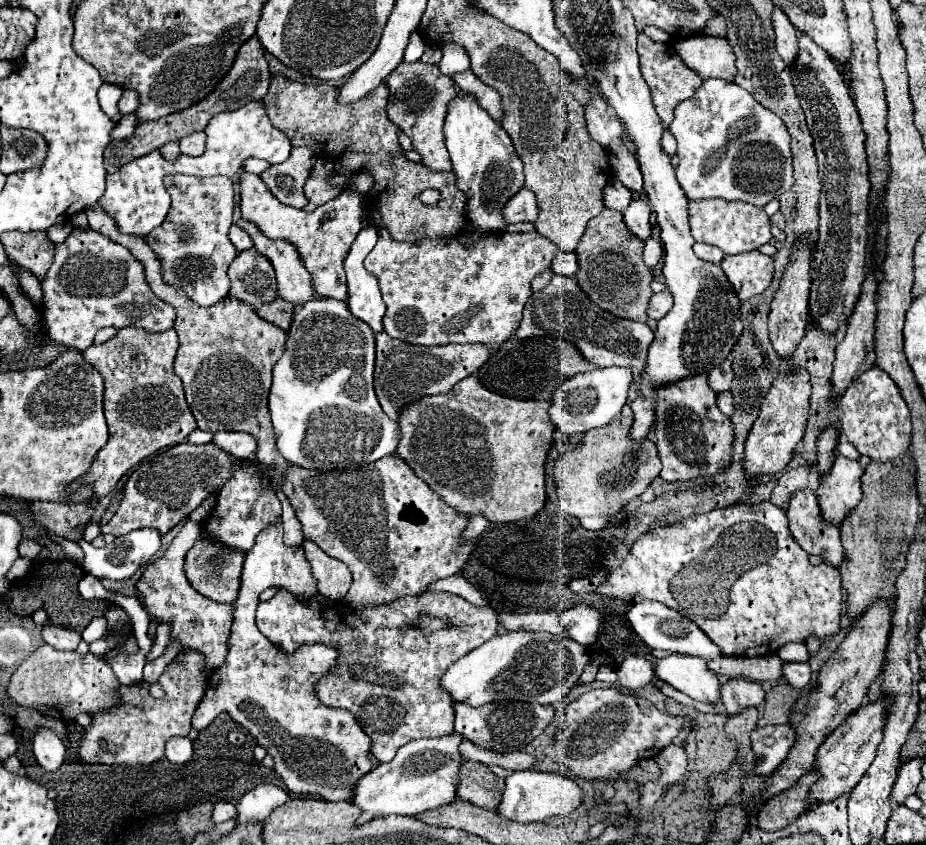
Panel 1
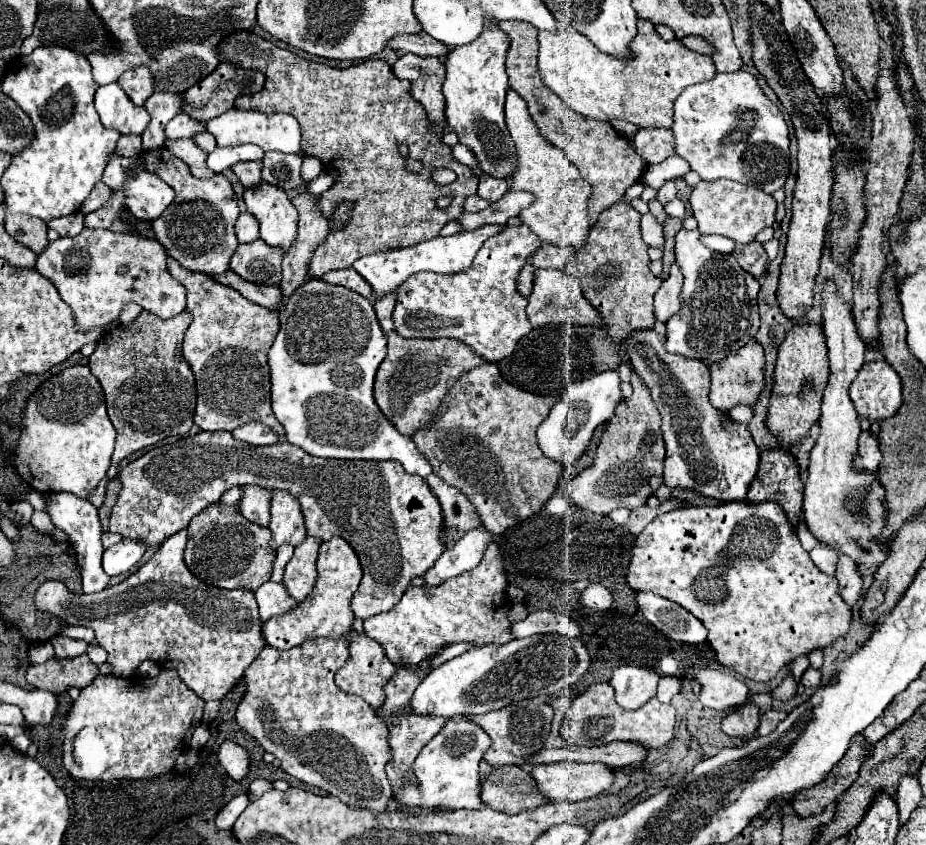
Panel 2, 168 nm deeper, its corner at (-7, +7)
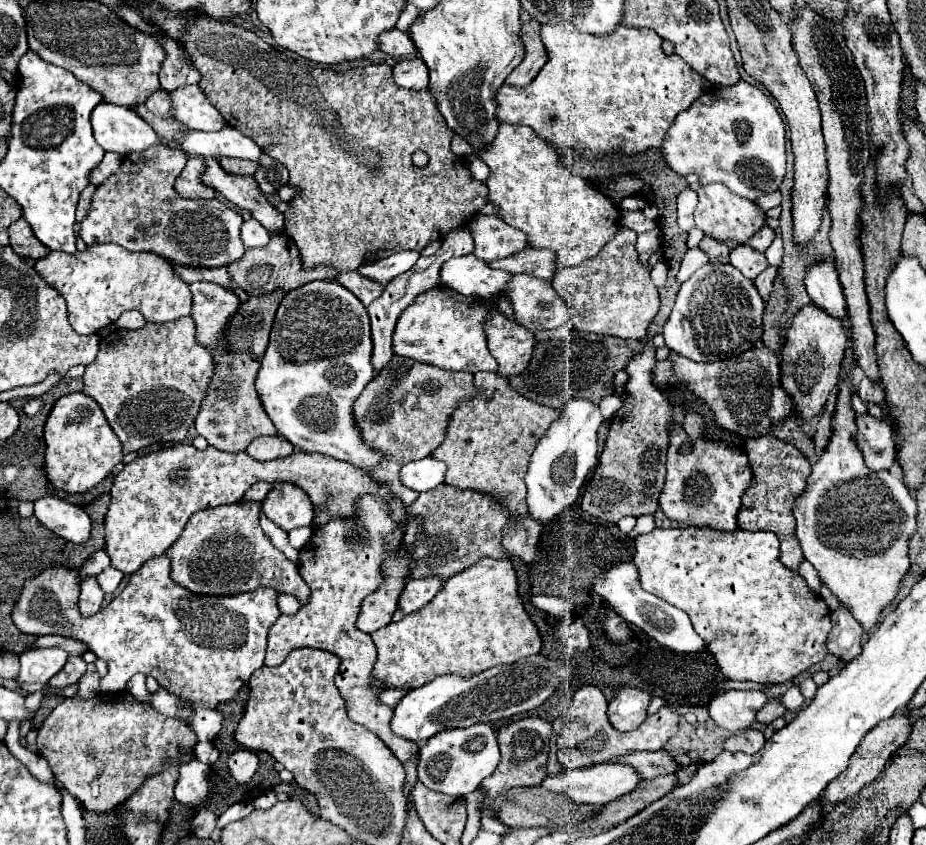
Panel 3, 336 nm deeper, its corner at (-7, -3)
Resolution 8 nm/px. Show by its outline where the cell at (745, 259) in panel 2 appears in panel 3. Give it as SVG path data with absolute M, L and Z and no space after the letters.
M737 246L733 252L731 252L731 264L747 278L755 280L769 264L767 264L767 258L763 252L757 252L753 250L751 246Z

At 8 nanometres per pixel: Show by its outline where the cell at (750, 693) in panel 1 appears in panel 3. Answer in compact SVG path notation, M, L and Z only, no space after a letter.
M747 728L743 732L737 732L735 736L729 736L725 742L723 742L723 748L729 750L729 752L747 752L747 754L755 754L763 748L765 744L765 736L761 730L755 730L755 728Z

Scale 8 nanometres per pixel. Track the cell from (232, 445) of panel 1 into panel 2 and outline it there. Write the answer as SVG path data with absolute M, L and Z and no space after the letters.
M245 424L245 426L239 426L233 430L233 436L241 442L247 442L251 446L265 446L265 444L277 444L279 438L277 434L265 426L265 424Z

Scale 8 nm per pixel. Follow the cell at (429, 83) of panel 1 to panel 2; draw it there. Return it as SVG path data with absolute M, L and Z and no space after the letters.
M403 54L393 64L393 72L397 78L411 82L413 98L425 106L435 124L441 124L445 120L445 98L441 92L445 78L443 62L435 56Z

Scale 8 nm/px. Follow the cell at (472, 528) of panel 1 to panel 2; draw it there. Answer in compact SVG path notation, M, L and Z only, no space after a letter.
M485 528L469 530L453 548L447 548L435 566L423 574L425 586L439 586L467 570L473 570L477 562L483 558L485 546L491 542L491 532Z

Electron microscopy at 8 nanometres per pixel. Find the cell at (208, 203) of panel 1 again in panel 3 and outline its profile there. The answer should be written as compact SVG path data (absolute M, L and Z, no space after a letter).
M163 144L125 156L117 174L109 176L101 186L97 186L91 212L81 222L81 238L85 240L85 244L91 246L91 244L115 242L131 252L155 252L173 264L193 266L193 268L219 268L239 260L239 256L245 254L245 246L239 238L239 228L243 224L243 218L235 210L227 208L223 202L219 202L217 198L213 200L181 198L173 184L181 174L185 162L187 156L181 150Z

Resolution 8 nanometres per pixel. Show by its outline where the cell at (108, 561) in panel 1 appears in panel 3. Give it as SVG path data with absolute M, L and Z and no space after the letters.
M105 568L103 572L99 572L97 574L97 580L99 580L99 584L101 584L101 588L109 594L109 592L115 592L117 590L117 586L119 586L119 582L123 580L123 572L121 570L117 570L117 568Z

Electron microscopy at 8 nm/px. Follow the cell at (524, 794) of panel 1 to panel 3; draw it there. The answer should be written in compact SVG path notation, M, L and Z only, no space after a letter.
M605 762L605 764L593 764L593 766L577 768L577 770L563 770L555 776L547 776L541 782L541 786L551 790L551 792L565 794L577 804L599 804L601 806L601 804L609 804L609 802L621 798L623 794L629 794L637 786L639 780L641 778L635 774L635 770L631 766Z

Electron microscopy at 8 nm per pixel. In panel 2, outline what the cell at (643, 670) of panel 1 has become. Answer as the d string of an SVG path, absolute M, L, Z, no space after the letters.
M621 666L613 670L611 686L615 688L615 702L625 710L639 710L657 690L659 676L645 666Z

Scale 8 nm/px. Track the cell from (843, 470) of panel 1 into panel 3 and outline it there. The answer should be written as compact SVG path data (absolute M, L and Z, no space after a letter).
M857 416L857 444L867 468L889 470L895 462L893 428L873 416Z

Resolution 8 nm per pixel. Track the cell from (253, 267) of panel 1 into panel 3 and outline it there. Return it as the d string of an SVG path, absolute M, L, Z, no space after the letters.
M271 236L269 244L263 246L263 248L251 248L243 254L241 260L229 264L229 274L231 278L251 296L259 296L259 294L269 294L269 292L275 292L275 290L285 290L285 292L291 292L307 282L313 282L317 278L327 278L329 274L329 280L337 276L337 272L331 272L329 268L313 268L313 270L303 270L301 268L301 258L299 258L299 250L295 246L295 242L289 238L289 236Z

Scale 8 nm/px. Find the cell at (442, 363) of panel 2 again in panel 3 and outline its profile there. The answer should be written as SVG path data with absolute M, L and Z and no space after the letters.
M393 356L389 364L379 370L377 376L367 384L363 396L359 396L355 402L355 420L363 432L363 438L367 444L371 444L371 448L387 454L387 460L381 464L381 468L367 472L375 480L389 484L395 496L399 496L405 506L411 506L419 494L399 484L401 464L429 456L435 446L443 442L451 412L473 394L473 374L469 372L443 370L433 364L421 364L411 358Z

